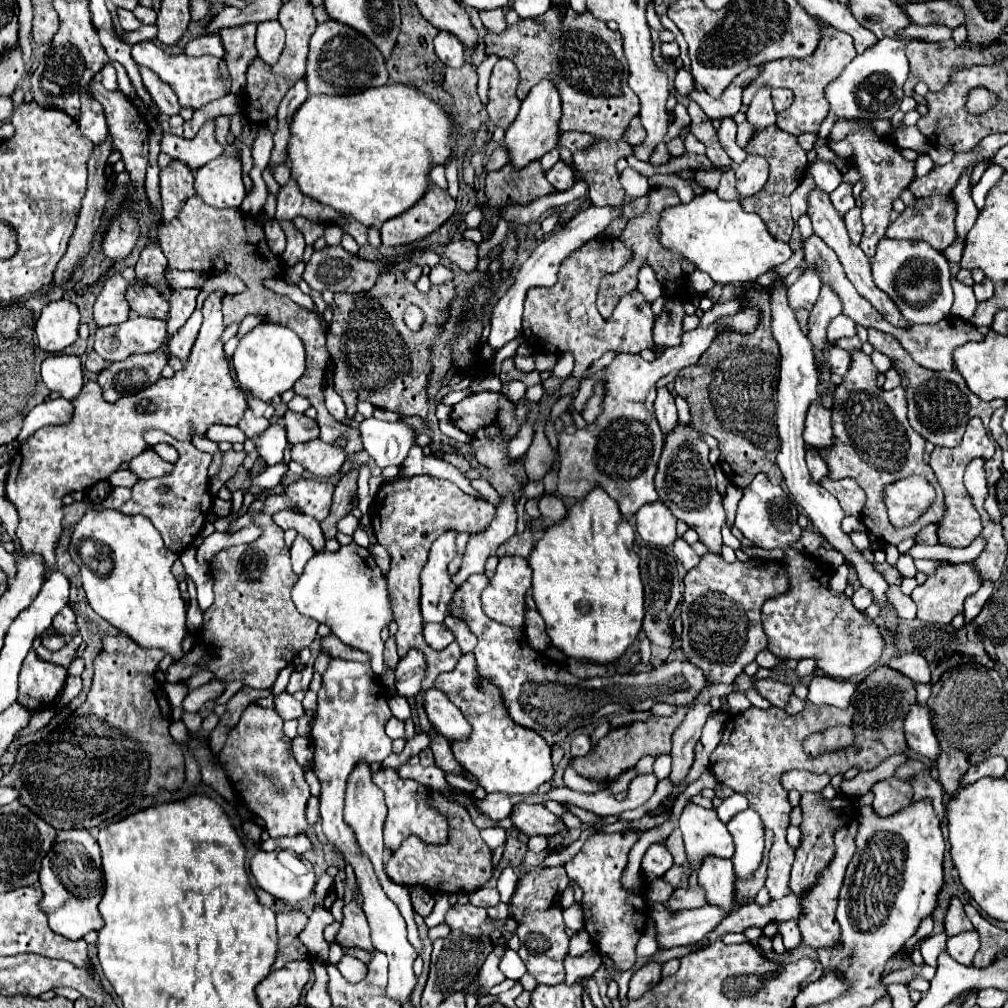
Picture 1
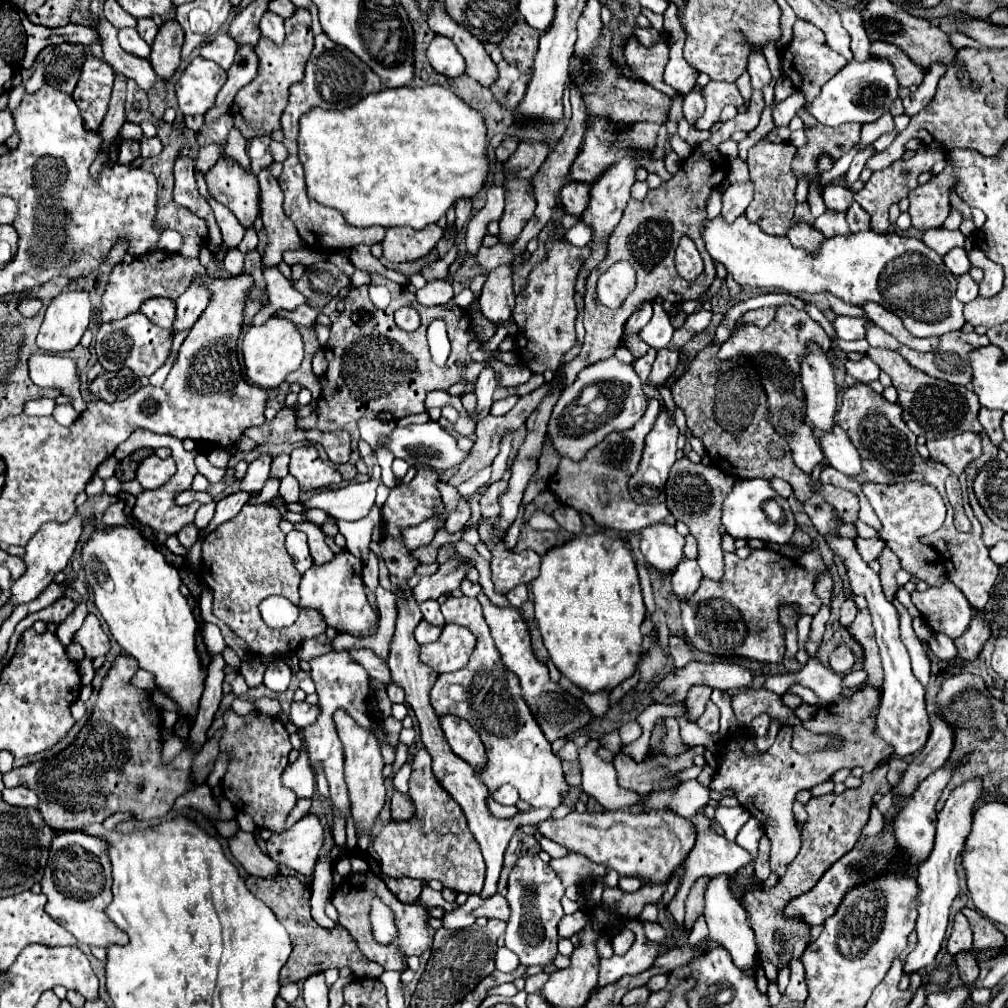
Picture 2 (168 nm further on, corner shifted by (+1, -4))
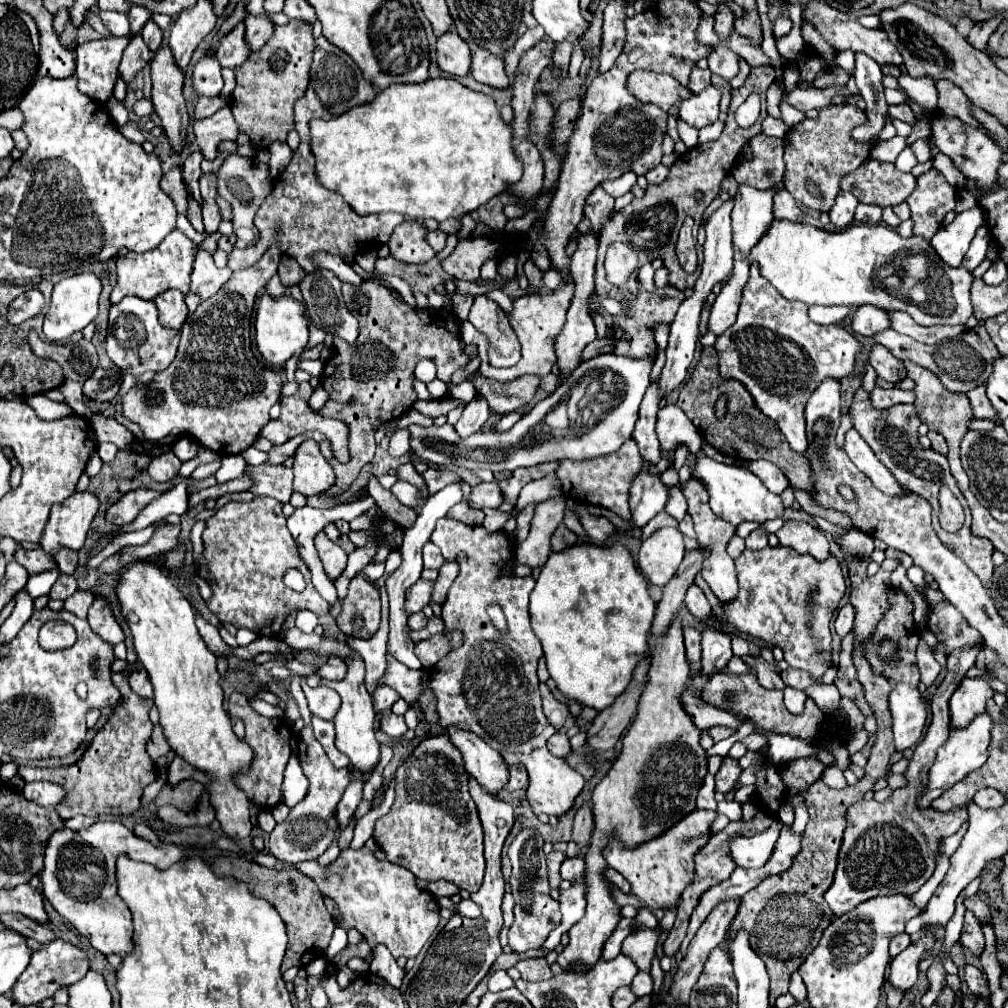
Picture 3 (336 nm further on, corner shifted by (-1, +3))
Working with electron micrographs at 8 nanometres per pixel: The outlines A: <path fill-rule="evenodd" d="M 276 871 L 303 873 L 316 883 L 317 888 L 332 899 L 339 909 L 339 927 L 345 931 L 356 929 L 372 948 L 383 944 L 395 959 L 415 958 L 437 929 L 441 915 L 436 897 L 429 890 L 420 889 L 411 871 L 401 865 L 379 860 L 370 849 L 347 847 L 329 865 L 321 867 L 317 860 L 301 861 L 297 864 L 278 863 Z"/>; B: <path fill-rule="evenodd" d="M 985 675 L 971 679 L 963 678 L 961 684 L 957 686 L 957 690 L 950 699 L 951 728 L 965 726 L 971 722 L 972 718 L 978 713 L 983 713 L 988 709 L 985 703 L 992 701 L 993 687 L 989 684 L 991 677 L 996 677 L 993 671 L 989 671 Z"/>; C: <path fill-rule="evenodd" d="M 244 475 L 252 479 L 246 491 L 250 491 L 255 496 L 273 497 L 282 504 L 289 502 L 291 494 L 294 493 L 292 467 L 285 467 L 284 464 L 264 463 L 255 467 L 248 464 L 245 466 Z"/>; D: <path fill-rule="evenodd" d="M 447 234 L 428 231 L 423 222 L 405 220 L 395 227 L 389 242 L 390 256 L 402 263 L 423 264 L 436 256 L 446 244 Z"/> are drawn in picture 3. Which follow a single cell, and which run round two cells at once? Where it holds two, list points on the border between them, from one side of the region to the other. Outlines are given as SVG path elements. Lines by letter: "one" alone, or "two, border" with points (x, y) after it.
A: one
B: one
C: one
D: two, border (427, 229), (423, 239), (435, 252)

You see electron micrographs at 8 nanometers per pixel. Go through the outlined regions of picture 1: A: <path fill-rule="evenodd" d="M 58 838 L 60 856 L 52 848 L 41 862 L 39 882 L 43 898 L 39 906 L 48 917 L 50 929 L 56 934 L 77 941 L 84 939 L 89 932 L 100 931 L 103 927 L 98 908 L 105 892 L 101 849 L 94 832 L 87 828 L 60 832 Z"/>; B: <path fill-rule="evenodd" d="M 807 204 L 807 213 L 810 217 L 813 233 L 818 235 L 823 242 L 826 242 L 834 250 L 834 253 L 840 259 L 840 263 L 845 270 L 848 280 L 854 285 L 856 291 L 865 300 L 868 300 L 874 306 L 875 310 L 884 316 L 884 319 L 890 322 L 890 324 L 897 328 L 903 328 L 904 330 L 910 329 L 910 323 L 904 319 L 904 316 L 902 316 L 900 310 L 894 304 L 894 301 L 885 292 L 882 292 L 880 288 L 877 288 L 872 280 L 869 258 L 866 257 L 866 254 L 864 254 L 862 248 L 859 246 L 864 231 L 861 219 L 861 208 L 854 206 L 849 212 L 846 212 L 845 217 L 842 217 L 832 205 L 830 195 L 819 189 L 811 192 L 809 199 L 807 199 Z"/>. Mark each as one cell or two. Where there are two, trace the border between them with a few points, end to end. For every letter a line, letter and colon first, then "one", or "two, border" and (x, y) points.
A: one
B: two, border (845, 217), (844, 224), (849, 239), (858, 245)

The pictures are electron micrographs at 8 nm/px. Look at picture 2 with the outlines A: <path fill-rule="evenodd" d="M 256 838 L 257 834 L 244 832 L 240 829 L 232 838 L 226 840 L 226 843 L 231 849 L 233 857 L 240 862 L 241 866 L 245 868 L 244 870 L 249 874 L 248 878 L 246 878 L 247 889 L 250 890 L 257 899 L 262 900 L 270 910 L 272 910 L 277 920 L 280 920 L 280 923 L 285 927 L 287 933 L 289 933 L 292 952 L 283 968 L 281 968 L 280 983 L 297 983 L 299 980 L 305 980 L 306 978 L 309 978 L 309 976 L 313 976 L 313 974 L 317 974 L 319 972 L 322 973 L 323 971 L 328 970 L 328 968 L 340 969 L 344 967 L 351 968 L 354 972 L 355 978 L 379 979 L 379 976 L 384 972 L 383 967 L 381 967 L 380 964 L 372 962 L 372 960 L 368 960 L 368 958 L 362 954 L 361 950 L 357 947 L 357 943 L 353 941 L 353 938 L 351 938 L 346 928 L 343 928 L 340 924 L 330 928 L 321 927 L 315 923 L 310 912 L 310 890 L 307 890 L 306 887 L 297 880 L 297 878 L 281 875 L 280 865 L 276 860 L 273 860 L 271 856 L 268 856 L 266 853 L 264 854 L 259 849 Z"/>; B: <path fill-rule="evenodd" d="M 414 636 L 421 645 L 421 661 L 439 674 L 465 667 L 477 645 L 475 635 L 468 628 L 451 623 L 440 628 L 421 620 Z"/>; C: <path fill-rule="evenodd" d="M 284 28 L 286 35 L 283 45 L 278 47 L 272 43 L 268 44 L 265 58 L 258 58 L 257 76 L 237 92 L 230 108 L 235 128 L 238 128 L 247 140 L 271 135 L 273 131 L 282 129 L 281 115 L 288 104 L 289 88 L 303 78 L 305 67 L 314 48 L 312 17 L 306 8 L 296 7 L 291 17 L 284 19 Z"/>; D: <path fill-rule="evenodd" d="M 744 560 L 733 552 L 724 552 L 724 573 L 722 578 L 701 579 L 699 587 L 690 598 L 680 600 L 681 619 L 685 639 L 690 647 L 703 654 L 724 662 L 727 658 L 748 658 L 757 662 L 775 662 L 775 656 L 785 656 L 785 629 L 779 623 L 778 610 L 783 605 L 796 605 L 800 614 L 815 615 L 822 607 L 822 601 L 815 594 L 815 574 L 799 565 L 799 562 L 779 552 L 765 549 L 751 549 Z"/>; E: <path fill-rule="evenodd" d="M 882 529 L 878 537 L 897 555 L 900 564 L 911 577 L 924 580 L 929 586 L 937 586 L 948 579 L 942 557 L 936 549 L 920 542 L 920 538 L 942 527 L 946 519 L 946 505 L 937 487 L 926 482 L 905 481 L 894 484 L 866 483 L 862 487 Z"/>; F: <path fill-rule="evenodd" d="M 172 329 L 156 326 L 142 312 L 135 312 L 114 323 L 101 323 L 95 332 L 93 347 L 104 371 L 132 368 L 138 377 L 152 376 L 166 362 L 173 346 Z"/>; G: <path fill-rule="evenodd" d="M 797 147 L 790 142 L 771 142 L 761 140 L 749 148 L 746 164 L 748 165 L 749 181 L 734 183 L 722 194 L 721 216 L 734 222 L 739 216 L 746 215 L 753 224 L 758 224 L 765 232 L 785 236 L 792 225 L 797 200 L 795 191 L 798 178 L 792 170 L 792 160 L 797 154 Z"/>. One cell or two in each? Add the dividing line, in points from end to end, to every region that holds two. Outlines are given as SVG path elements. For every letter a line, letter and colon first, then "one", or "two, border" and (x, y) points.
A: two, border (280, 874), (275, 878), (249, 875)
B: two, border (442, 628), (439, 638), (435, 642), (427, 643), (421, 647)
C: one
D: one
E: one
F: one
G: two, border (750, 179), (754, 184), (753, 197), (744, 211), (745, 214)

